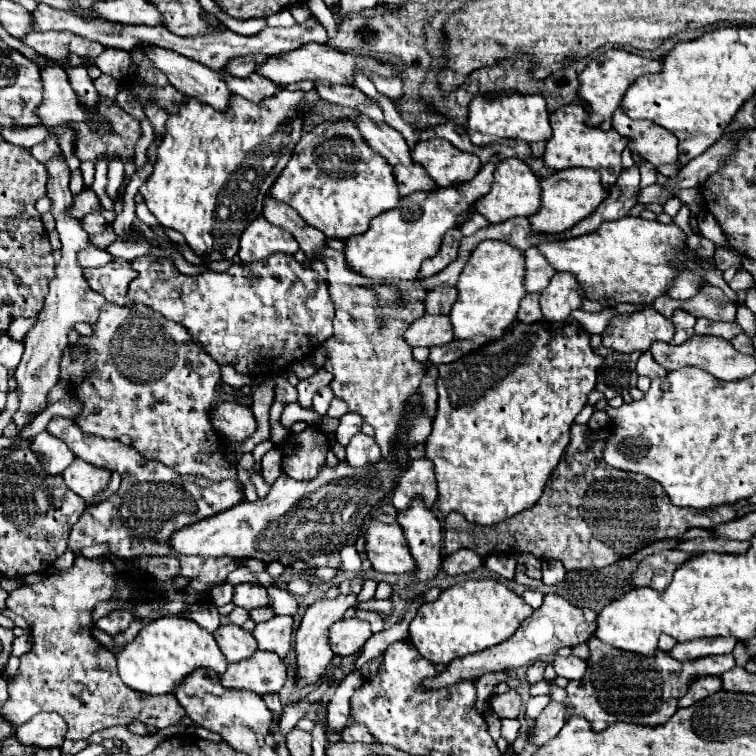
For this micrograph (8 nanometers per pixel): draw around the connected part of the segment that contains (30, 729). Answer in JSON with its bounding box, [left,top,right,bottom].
[16,713,66,747]

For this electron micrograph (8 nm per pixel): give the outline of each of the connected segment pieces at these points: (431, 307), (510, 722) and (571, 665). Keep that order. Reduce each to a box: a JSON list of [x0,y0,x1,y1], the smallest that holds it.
[[424,287,456,315],[501,719,521,745],[552,655,586,679]]

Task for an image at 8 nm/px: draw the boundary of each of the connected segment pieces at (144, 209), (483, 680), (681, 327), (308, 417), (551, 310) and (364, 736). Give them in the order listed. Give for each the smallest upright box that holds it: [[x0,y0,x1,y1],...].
[[136,203,158,226],[476,671,508,713],[670,309,696,345],[280,403,320,429],[540,273,584,321],[342,723,376,743]]

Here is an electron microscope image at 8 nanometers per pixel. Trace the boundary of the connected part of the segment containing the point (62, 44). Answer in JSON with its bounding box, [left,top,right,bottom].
[20,31,72,61]

